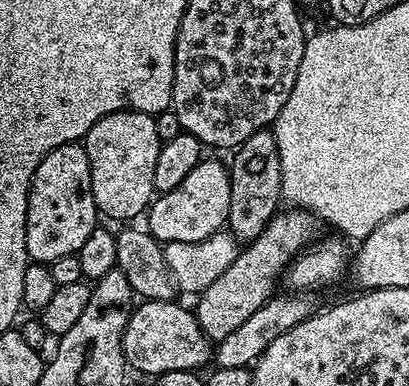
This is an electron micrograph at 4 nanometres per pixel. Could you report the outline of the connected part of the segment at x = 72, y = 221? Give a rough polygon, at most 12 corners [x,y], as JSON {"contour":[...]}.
{"contour":[[85,144],[36,167],[26,255],[77,255],[99,228]]}

